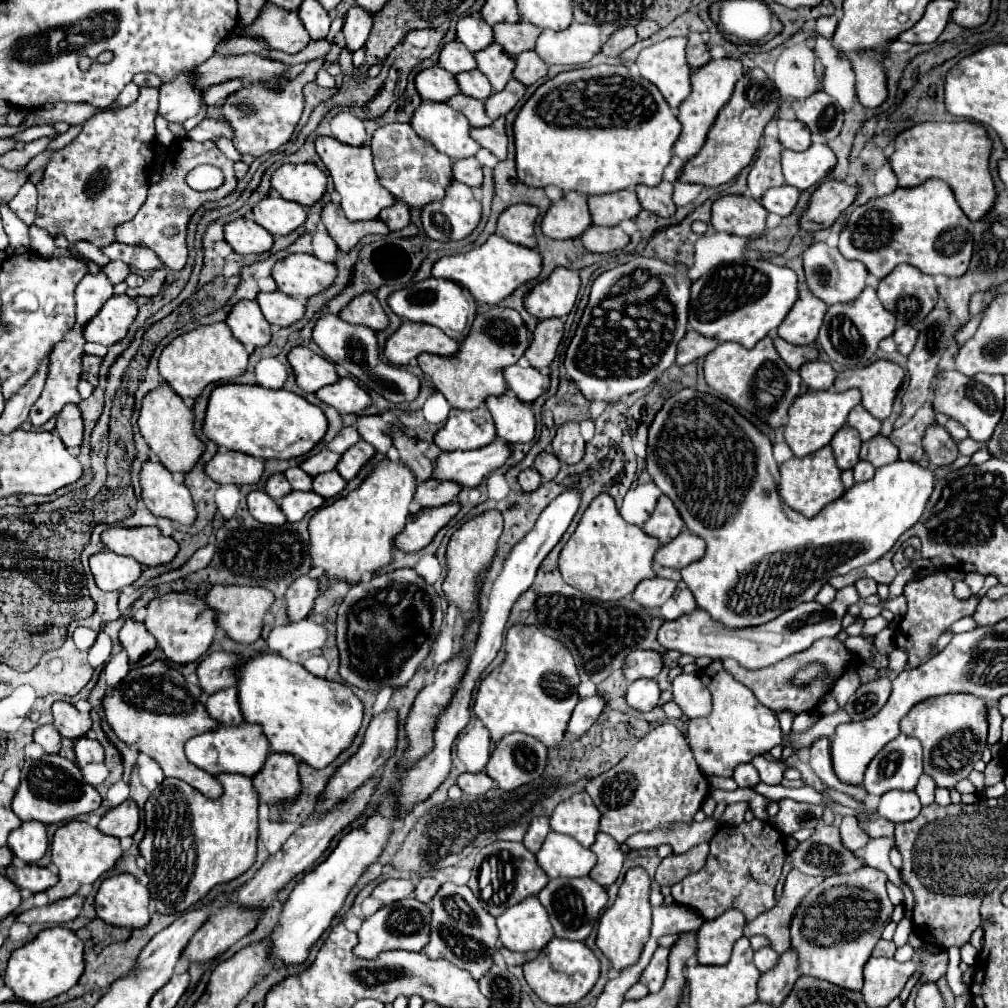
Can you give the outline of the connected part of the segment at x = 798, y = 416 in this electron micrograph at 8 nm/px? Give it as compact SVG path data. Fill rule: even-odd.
M826 390L826 392L806 392L798 396L788 410L788 422L784 426L784 436L794 456L808 456L818 448L826 446L832 440L832 436L846 424L850 410L858 406L860 400L862 396L858 390L846 390L846 392Z

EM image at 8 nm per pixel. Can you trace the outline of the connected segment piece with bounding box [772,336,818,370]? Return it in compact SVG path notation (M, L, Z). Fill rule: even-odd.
M774 336L774 348L780 354L780 358L792 368L798 370L802 364L818 360L818 350L814 346L790 346L786 340L780 336Z

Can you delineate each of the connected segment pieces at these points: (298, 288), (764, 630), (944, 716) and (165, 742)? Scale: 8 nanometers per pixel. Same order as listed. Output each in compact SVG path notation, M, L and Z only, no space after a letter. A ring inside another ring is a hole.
M290 254L276 262L272 276L278 290L288 296L312 298L332 286L336 280L336 266L318 260L312 254Z
M846 586L836 592L834 602L828 606L822 606L818 602L806 602L802 606L796 606L778 618L754 626L754 628L736 628L730 630L722 622L712 624L712 618L704 610L694 610L692 614L686 614L678 620L664 622L658 632L658 642L666 646L668 650L680 650L682 654L690 654L694 658L698 656L712 656L712 658L734 658L746 668L760 668L770 666L782 658L788 658L790 654L802 652L814 644L818 638L836 638L842 632L842 618L848 610L848 606L856 604L860 600L858 590L854 586Z
M946 694L916 704L900 722L900 730L922 742L924 772L930 774L940 788L952 788L964 780L974 764L982 758L988 736L988 702L972 694Z
M154 662L128 672L126 680L104 698L104 714L116 736L154 758L168 778L184 780L206 798L218 798L224 788L216 776L196 768L184 754L186 740L218 728L218 722L212 720L206 706L202 706L200 696L202 688L186 682L178 670L166 666L166 662Z

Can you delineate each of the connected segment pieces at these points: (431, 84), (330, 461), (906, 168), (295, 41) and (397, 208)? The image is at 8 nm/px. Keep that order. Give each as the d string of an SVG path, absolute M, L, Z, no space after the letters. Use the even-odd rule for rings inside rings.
M440 66L422 70L416 76L416 90L422 96L422 100L432 102L448 102L452 96L460 94L456 78Z
M322 450L320 454L316 454L316 456L312 456L312 458L308 458L308 460L304 460L302 464L300 464L300 468L302 470L306 470L310 476L318 476L318 474L322 474L322 472L332 472L332 470L336 470L336 464L340 462L340 454L334 454L334 452L330 452L330 450Z
M926 122L926 124L912 126L910 130L904 130L896 138L896 152L890 156L890 166L896 172L898 184L902 188L920 186L930 178L938 178L938 180L948 182L952 186L952 190L954 190L954 196L958 198L960 208L966 212L966 216L972 222L976 222L976 220L982 220L990 212L990 208L994 206L996 196L998 196L994 180L990 176L990 168L988 168L990 152L992 152L992 140L990 140L988 132L980 124L974 124L974 122L954 122L954 124Z
M266 2L262 18L258 18L254 26L248 26L244 30L246 34L262 34L262 38L270 42L272 50L280 50L286 54L298 54L310 42L310 36L302 26L298 14L278 10L276 6L270 6L270 2Z
M394 202L394 206L382 210L380 220L394 232L394 230L402 230L410 224L410 210L406 210L406 206L402 206L400 202Z

